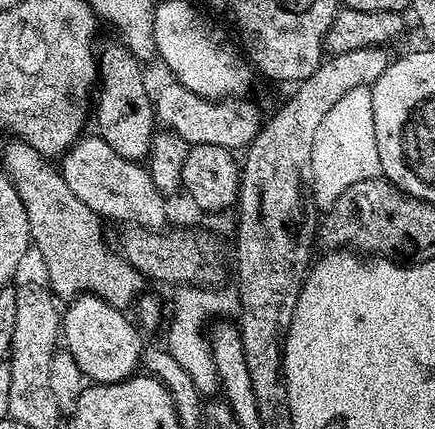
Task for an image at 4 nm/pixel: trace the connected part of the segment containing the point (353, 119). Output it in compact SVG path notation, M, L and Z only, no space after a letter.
M369 86L352 88L346 96L341 97L336 104L332 104L328 116L320 120L316 128L316 140L312 144L312 191L314 204L319 211L325 212L340 200L346 189L352 188L360 180L372 180L382 174L380 152L376 152L376 124L372 120L372 89Z

